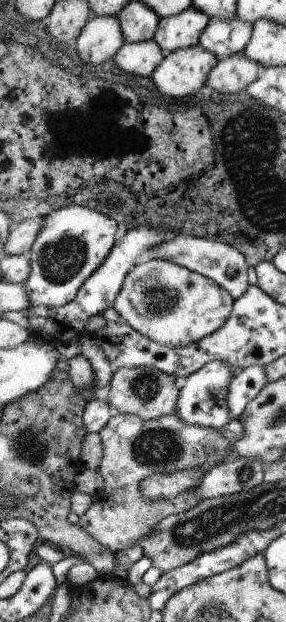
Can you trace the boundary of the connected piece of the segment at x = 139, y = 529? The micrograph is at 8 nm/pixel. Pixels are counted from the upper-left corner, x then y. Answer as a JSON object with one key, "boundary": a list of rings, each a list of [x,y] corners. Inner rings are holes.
{"boundary":[[[176,411],[170,416],[161,416],[154,420],[142,420],[139,416],[130,416],[114,412],[105,428],[100,432],[103,446],[103,456],[97,471],[102,475],[104,486],[101,491],[93,495],[93,504],[83,515],[80,515],[78,525],[89,535],[93,536],[101,545],[108,547],[112,552],[126,549],[135,545],[136,541],[157,528],[167,516],[178,514],[194,505],[201,499],[195,493],[194,486],[177,498],[171,500],[147,500],[140,490],[140,481],[153,474],[173,473],[184,469],[199,468],[204,475],[215,465],[229,461],[230,441],[226,440],[220,431],[213,428],[187,425],[179,419]],[[205,447],[211,447],[211,461],[205,461]]]}

